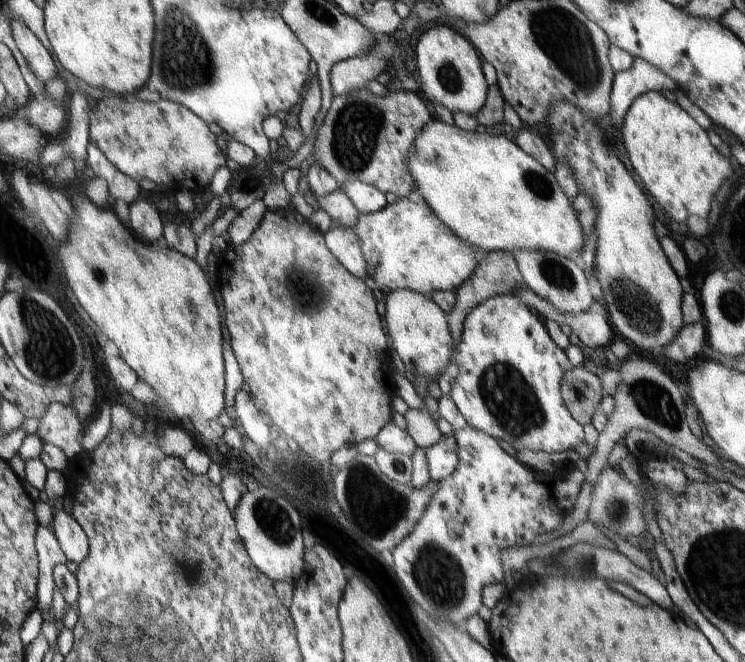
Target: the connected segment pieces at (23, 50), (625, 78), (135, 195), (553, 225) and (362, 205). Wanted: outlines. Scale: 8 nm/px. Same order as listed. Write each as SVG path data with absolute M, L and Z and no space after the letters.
M13 21L11 25L13 38L18 51L25 57L30 71L46 85L50 80L56 80L59 72L54 58L42 45L42 42L19 21Z
M636 58L630 71L615 74L610 94L609 115L614 128L623 126L625 115L634 100L648 92L674 91L677 85L660 70Z
M92 142L88 144L87 163L95 176L106 182L109 194L115 201L122 200L130 206L141 198L139 183L115 168Z
M432 120L416 136L413 150L407 159L407 170L415 181L413 196L425 199L446 226L482 254L541 249L572 259L573 255L581 254L584 249L589 234L579 222L573 202L566 197L560 184L557 184L554 174L506 136L494 135L483 129L472 133L441 120Z
M351 181L338 186L338 189L350 198L361 214L376 213L388 206L386 196L374 186L359 181Z

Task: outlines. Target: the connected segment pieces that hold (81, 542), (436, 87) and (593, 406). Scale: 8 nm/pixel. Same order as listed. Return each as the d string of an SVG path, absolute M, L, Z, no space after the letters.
M62 508L53 514L52 530L68 561L80 565L89 554L89 541L72 514Z
M448 25L431 27L421 34L416 48L416 66L422 82L420 90L426 100L447 108L451 113L462 112L463 114L476 115L488 101L489 87L481 70L480 58L476 48L463 38L456 30Z
M574 367L561 381L561 396L570 415L582 426L592 423L594 414L601 409L605 391L597 376Z

